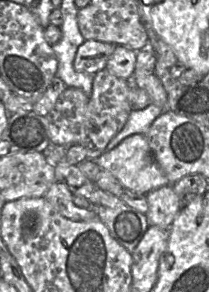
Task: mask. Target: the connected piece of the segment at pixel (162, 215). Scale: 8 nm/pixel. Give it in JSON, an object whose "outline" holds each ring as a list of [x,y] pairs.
{"outline":[[[165,185],[146,195],[148,212],[146,217],[149,226],[169,229],[180,211],[179,198],[173,185]]]}

